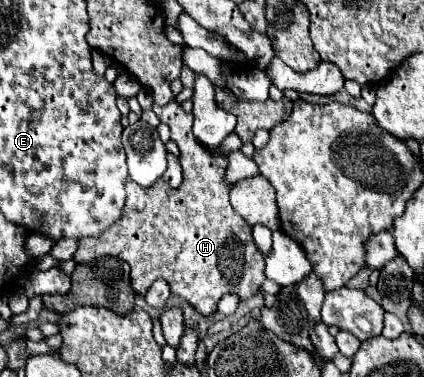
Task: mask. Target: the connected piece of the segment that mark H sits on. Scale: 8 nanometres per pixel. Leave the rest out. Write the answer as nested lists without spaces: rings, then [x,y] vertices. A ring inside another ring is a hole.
[[[175,100],[167,106],[153,104],[153,112],[161,122],[165,122],[171,128],[171,140],[181,150],[181,166],[185,172],[185,180],[179,188],[171,188],[165,180],[157,180],[153,188],[139,188],[133,180],[127,180],[127,210],[123,210],[123,220],[117,220],[103,236],[99,238],[87,238],[79,240],[79,248],[73,254],[73,260],[77,264],[91,262],[101,256],[115,256],[129,264],[131,268],[131,286],[137,294],[145,294],[147,288],[153,284],[153,280],[163,278],[171,294],[183,296],[201,316],[209,316],[215,312],[217,302],[225,294],[237,294],[239,300],[249,300],[255,296],[265,280],[263,274],[263,254],[259,248],[255,248],[251,226],[235,214],[235,210],[229,204],[229,184],[223,182],[227,158],[215,158],[207,148],[203,148],[191,130],[193,116],[187,114]]]

